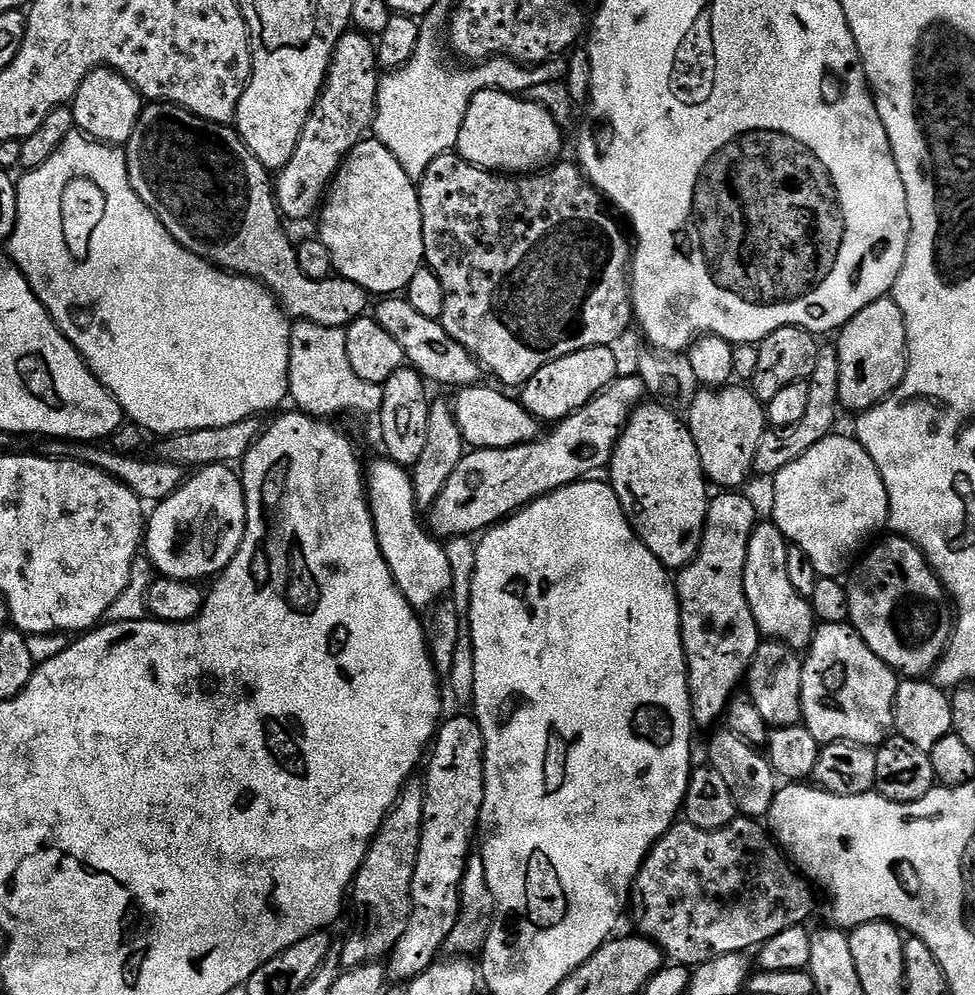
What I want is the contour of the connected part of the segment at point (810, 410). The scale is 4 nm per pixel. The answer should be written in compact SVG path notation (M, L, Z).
M821 347L818 366L814 370L808 389L810 390L810 402L806 405L806 414L802 418L802 422L798 422L792 428L765 431L762 442L758 442L758 454L754 465L757 473L761 472L762 475L768 476L767 478L775 477L777 472L790 466L790 462L802 458L802 454L806 454L806 450L810 450L810 446L814 446L825 440L827 436L833 435L835 428L832 427L836 424L836 412L838 413L840 403L838 358L835 347Z

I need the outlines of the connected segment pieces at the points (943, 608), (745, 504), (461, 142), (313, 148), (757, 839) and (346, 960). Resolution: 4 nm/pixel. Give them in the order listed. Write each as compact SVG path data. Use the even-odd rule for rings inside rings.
M903 536L891 539L882 541L864 565L851 573L848 620L886 666L904 678L924 678L940 663L952 641L954 616L946 589L923 552Z
M724 490L713 495L708 502L708 513L704 523L702 542L696 557L679 569L675 577L676 597L680 600L680 633L684 643L684 657L688 663L688 689L692 699L692 722L697 729L711 729L716 719L728 710L736 688L745 683L748 668L762 642L754 614L750 614L750 602L744 593L744 567L746 550L750 546L752 531L756 529L756 508L740 490Z
M489 90L474 94L466 110L455 151L466 162L497 174L535 174L545 171L560 152L560 128L540 104L519 95Z
M349 30L332 55L324 89L308 115L298 146L286 166L279 169L274 180L276 206L281 217L292 220L308 220L317 215L329 184L336 177L340 163L369 135L376 123L376 99L382 79L377 65L376 47L364 32Z
M737 818L730 822L730 826L722 826L722 830L702 830L687 822L677 822L648 852L648 857L644 859L644 865L640 868L640 875L636 877L634 896L635 899L640 899L640 909L636 912L636 924L640 927L637 928L639 935L657 944L671 963L695 966L710 958L718 958L722 954L747 953L748 948L759 949L761 944L774 938L774 934L782 934L782 930L801 927L805 923L804 919L812 912L812 892L814 893L813 885L793 867L763 823L752 818Z
M413 778L404 785L404 790L396 805L386 814L378 834L368 847L366 858L360 869L356 871L354 896L356 892L356 929L348 936L344 949L338 952L338 960L345 969L357 968L360 964L379 961L394 950L398 938L406 930L408 920L412 917L412 883L414 870L418 866L418 850L422 842L422 822L424 821L424 785Z

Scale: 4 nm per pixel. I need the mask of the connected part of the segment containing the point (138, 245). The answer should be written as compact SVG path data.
M73 134L66 138L66 142L62 142L62 146L41 168L34 168L23 173L24 177L19 177L16 193L18 194L18 218L16 219L16 229L12 232L12 237L6 241L7 255L12 257L12 260L22 270L22 274L30 282L30 286L34 290L36 297L42 302L42 306L52 315L52 321L60 328L61 334L69 340L73 346L80 351L82 359L88 363L88 368L98 378L98 382L102 387L113 396L118 402L118 406L124 411L127 419L131 423L140 425L145 433L152 434L157 432L160 438L171 437L177 433L213 430L215 427L233 426L234 423L242 422L243 420L251 420L259 417L259 412L275 413L283 400L289 399L288 395L288 363L290 362L290 327L289 317L285 316L283 310L272 297L272 293L268 291L264 285L257 280L253 280L246 276L237 276L231 272L225 272L223 268L216 267L215 264L208 264L202 258L198 258L192 252L186 251L173 236L166 230L166 226L162 226L162 222L156 213L149 210L146 202L142 202L142 198L138 198L138 194L130 186L130 178L128 177L128 157L119 147L111 144L102 144L99 140L91 139L83 134Z

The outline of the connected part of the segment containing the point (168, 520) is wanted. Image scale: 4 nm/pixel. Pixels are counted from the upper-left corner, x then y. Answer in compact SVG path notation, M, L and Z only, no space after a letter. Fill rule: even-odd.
M216 464L201 467L191 474L193 476L189 475L176 492L159 501L153 507L156 508L153 512L151 509L146 520L146 552L148 548L148 556L152 559L153 566L166 580L204 582L207 576L219 577L228 563L236 557L244 541L248 507L244 497L244 481L238 475L237 469L227 464Z

